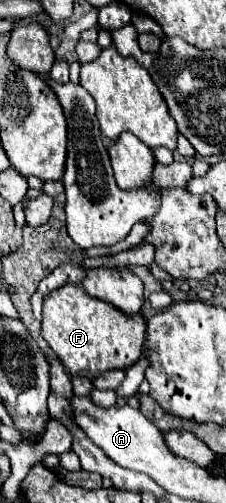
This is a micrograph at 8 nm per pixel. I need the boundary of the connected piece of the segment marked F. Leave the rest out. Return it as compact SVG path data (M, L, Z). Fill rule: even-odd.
M64 284L44 298L42 338L72 376L98 378L108 370L128 370L142 356L146 322L142 316L122 316L110 304L92 300L80 284Z

